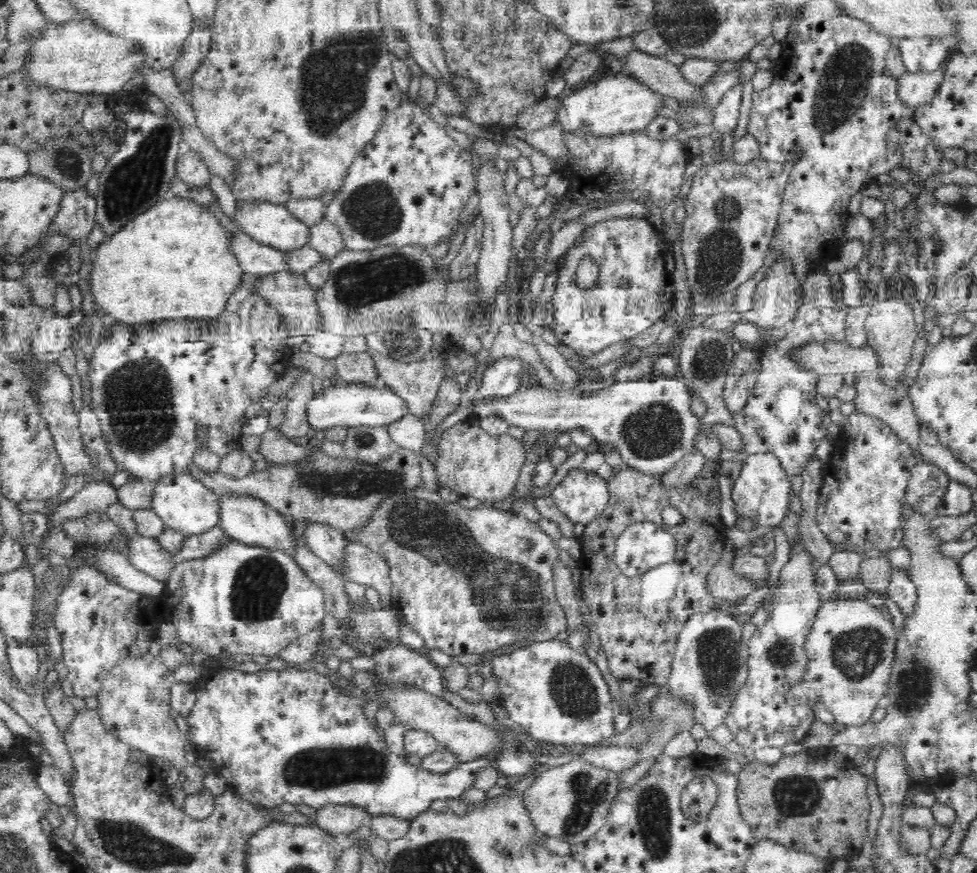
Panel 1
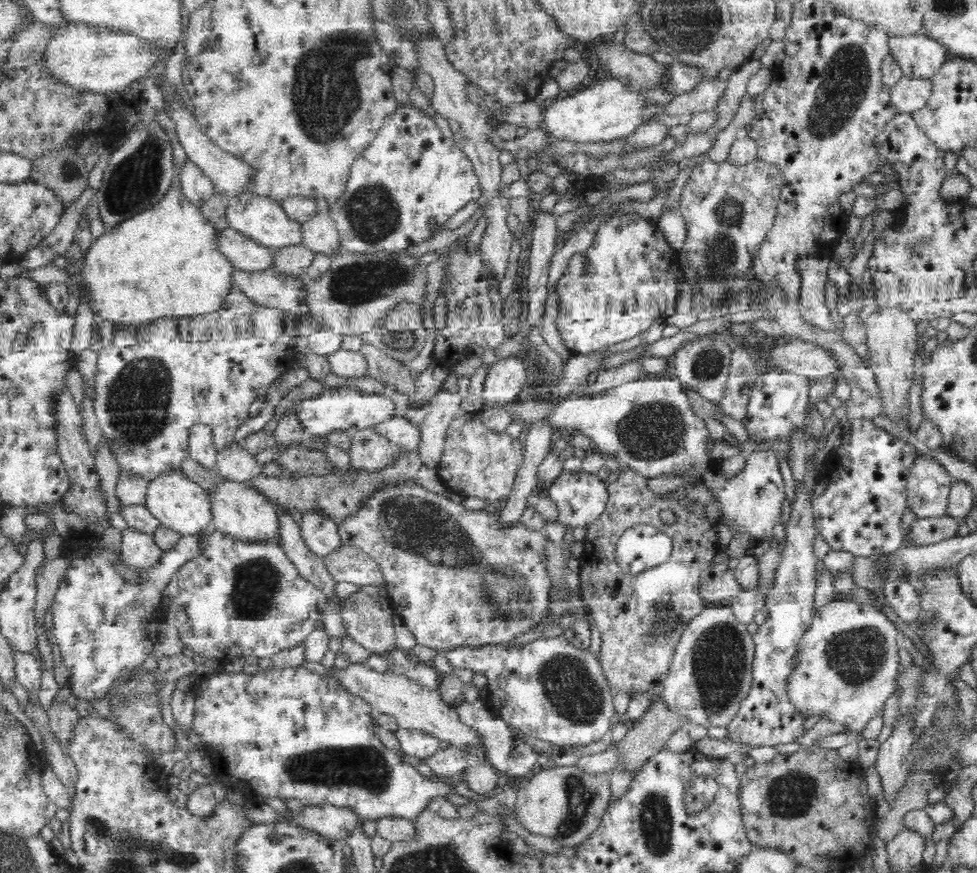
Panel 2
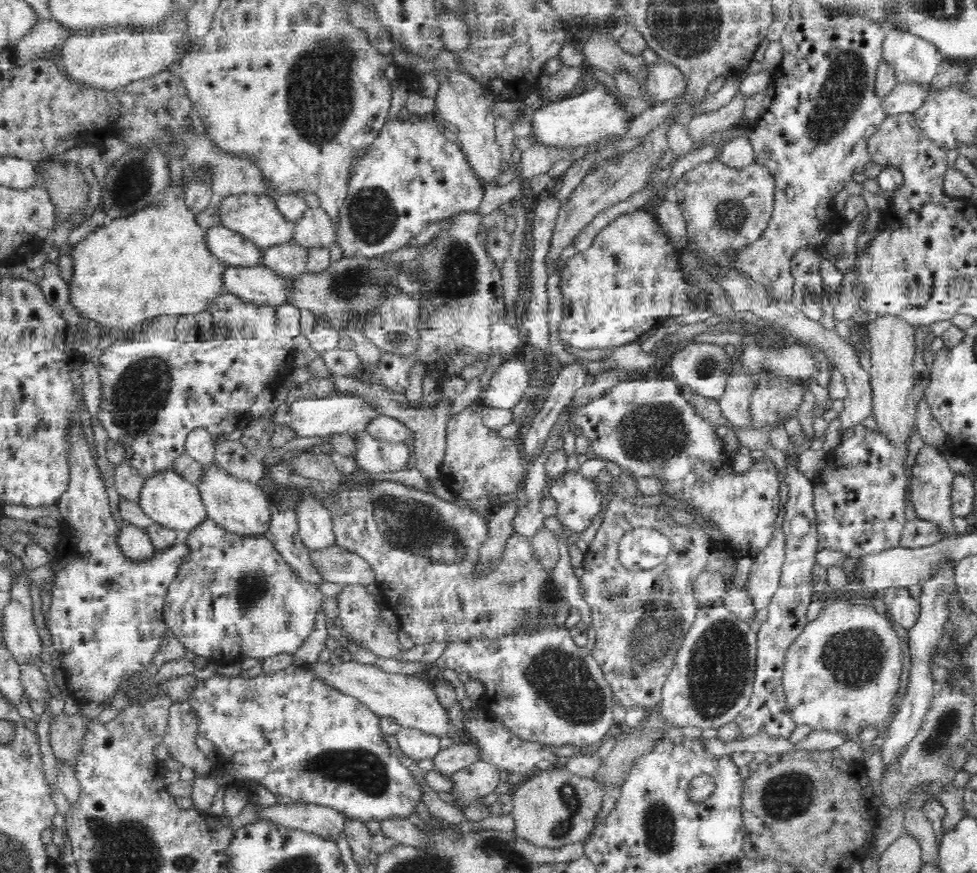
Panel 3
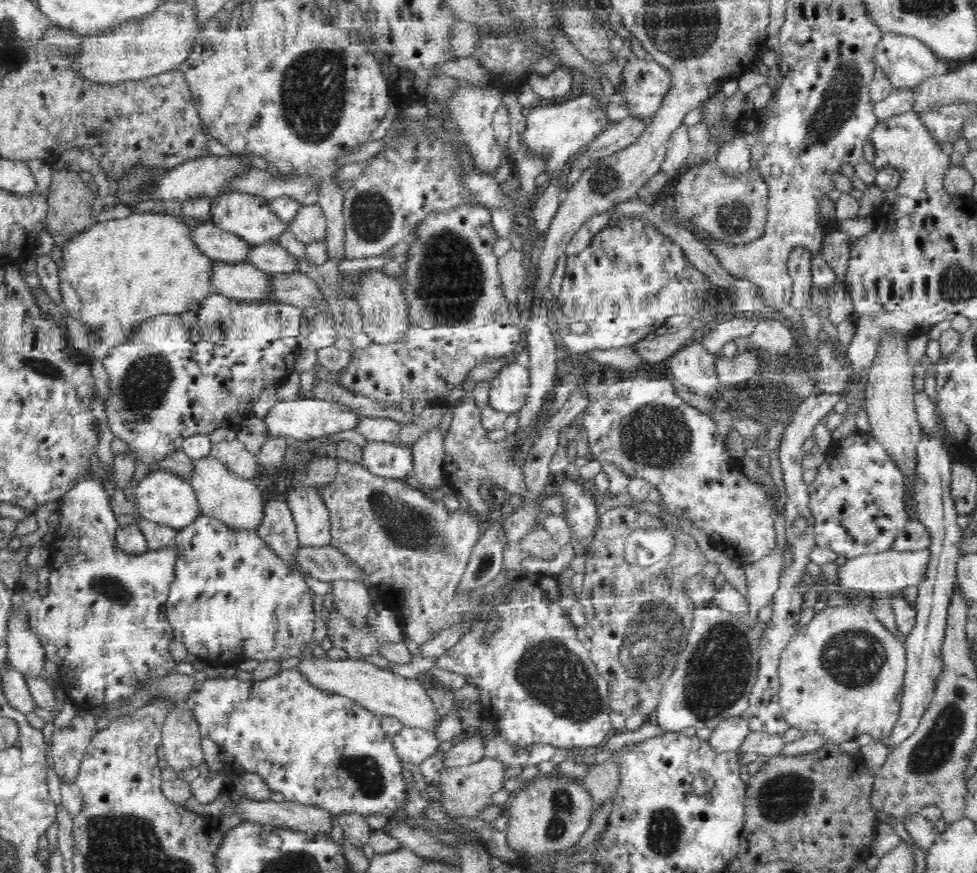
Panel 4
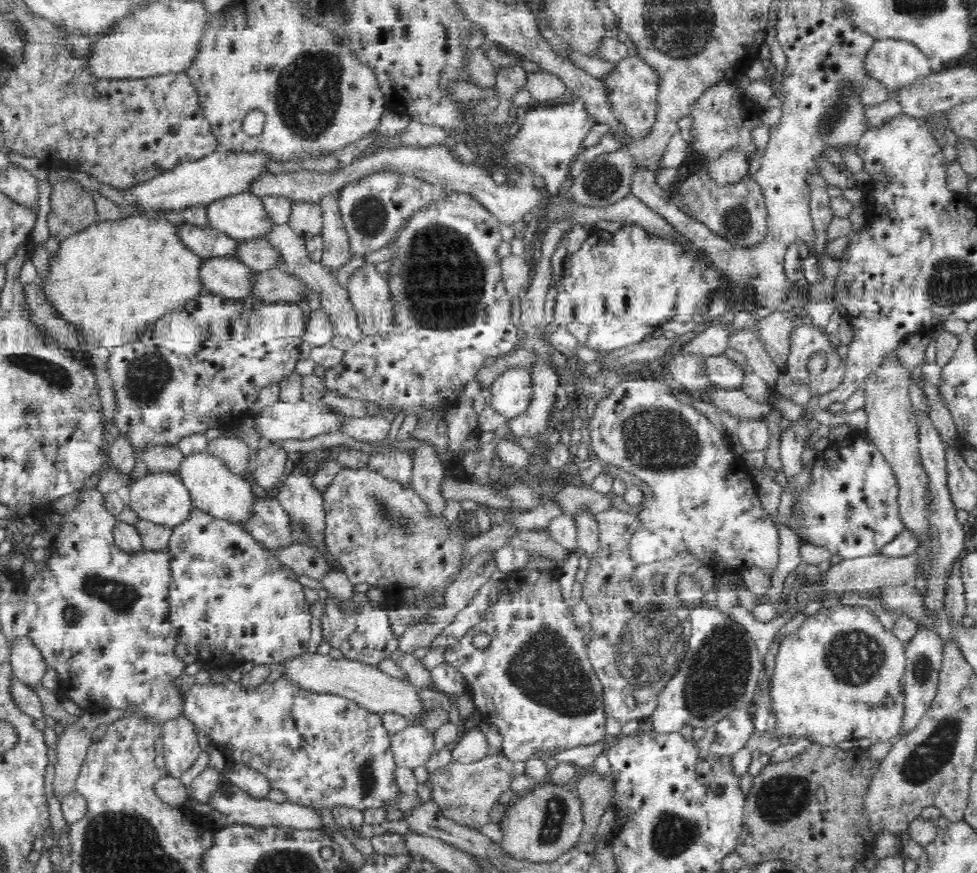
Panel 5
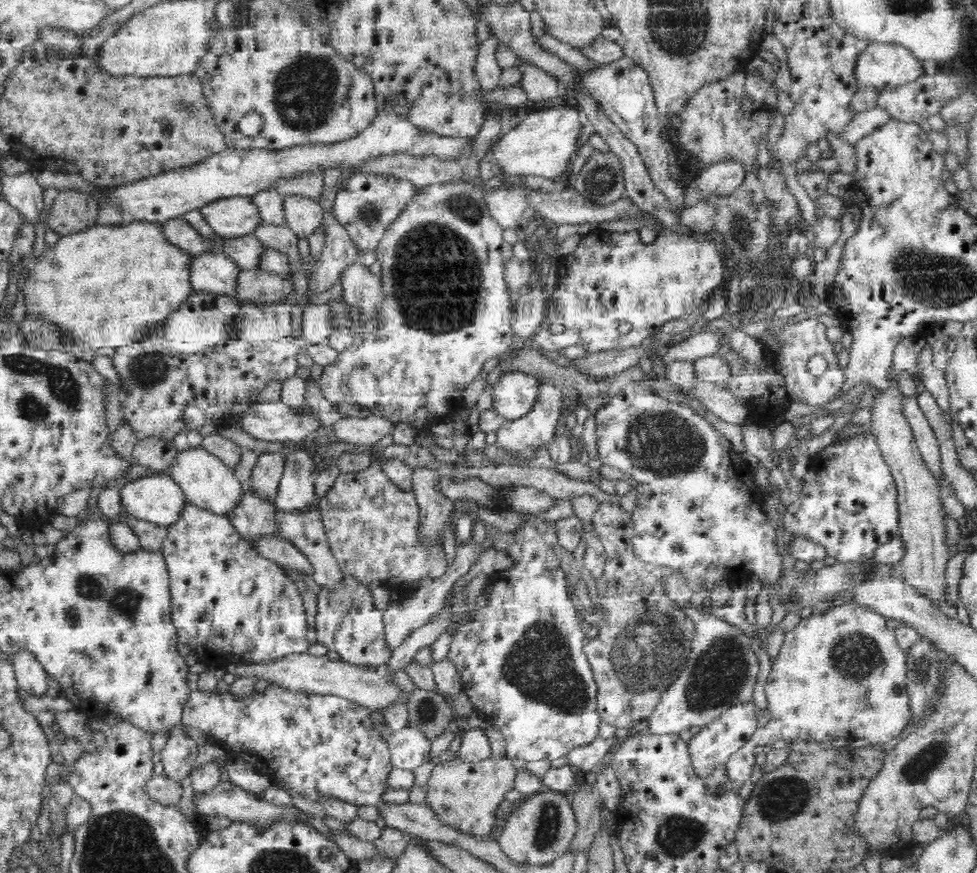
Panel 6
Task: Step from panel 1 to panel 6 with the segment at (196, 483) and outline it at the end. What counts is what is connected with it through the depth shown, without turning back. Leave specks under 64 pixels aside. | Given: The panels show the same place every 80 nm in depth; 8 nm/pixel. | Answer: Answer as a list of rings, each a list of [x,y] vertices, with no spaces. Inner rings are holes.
[[[159,473],[148,474],[128,482],[122,490],[120,490],[124,511],[129,516],[137,520],[146,520],[147,522],[154,522],[161,526],[170,527],[183,516],[184,510],[188,504],[186,493],[172,476]]]

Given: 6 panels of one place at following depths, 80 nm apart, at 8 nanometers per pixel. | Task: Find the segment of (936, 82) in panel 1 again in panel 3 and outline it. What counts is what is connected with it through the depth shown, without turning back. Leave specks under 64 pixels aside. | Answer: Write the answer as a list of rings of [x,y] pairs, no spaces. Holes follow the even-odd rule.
[[[912,81],[899,82],[894,90],[884,97],[883,105],[888,116],[904,113],[916,113],[928,99],[930,83]]]

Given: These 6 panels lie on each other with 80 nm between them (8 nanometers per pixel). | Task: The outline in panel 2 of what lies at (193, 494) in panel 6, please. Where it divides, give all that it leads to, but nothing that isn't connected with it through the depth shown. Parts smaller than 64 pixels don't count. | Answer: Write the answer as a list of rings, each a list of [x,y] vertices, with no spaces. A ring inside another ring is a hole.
[[[227,480],[219,486],[218,490],[207,491],[211,497],[211,509],[213,510],[213,526],[217,531],[234,539],[248,543],[273,543],[280,546],[282,526],[279,518],[280,514],[270,501],[264,499],[259,492],[255,492],[247,483],[236,483]]]

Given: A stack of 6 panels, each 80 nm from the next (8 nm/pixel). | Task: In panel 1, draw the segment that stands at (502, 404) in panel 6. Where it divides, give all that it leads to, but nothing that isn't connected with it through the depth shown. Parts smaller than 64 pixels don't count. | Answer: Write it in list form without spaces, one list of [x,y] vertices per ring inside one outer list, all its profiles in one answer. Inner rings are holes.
[[[499,357],[482,372],[478,395],[482,397],[510,396],[520,390],[522,363],[519,357]]]

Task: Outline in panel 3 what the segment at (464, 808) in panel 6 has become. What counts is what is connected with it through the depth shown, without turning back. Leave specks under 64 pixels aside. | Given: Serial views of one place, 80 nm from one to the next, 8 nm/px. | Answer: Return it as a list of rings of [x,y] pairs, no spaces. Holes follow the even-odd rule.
[[[478,759],[466,768],[458,770],[450,780],[454,783],[451,793],[456,801],[453,805],[462,810],[470,803],[476,803],[487,795],[494,793],[499,786],[499,772],[493,764]]]

